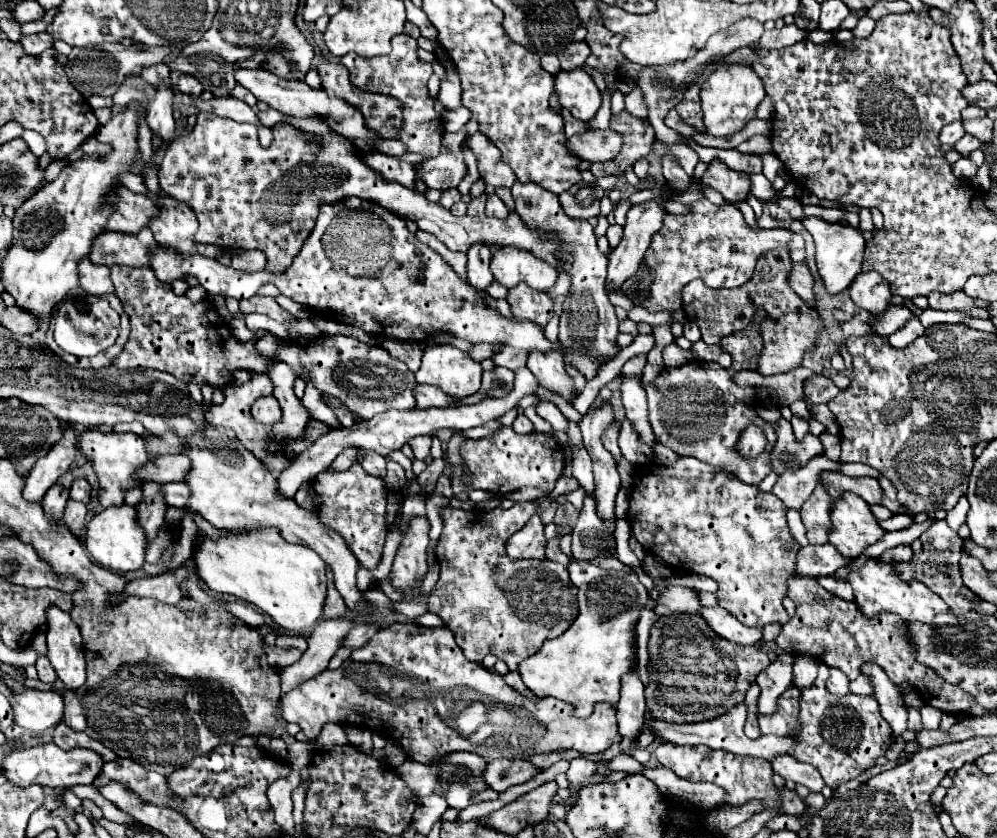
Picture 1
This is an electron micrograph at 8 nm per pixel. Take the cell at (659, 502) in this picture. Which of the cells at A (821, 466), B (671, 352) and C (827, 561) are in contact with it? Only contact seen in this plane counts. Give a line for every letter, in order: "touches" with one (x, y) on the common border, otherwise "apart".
A: touches (780, 499)
B: apart
C: touches (796, 561)

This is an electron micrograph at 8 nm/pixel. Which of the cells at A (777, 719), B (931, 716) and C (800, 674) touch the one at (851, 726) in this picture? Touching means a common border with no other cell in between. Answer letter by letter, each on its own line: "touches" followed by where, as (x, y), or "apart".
A: touches (798, 715)
B: apart
C: touches (808, 686)

